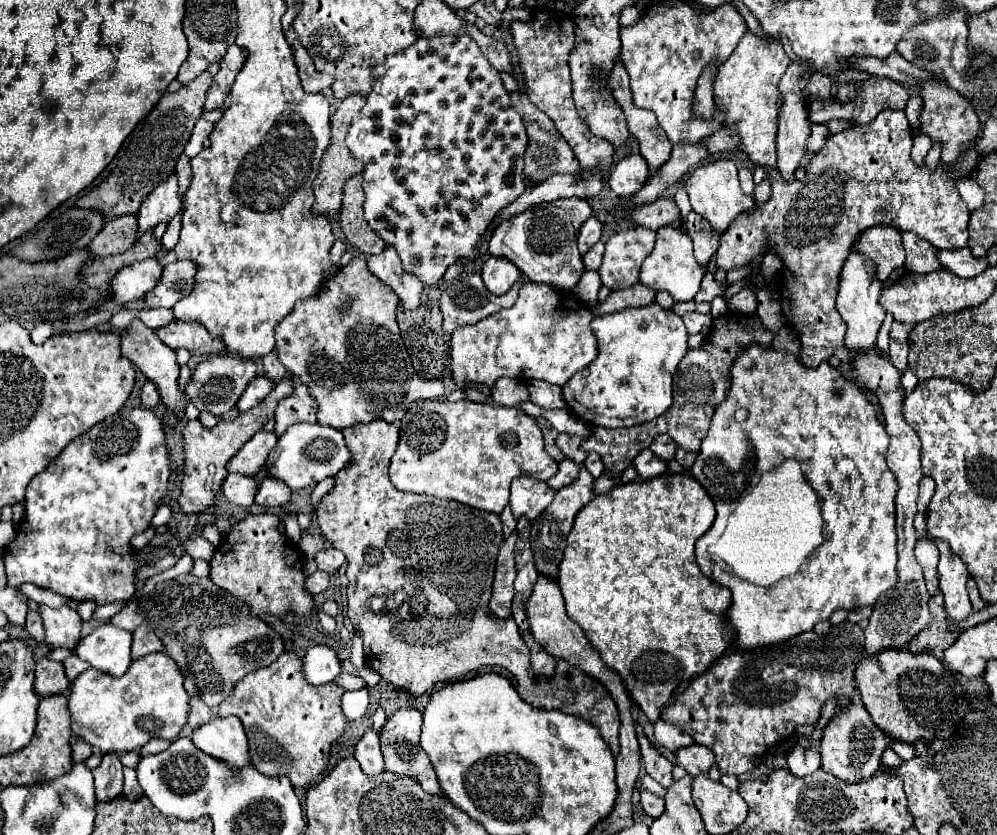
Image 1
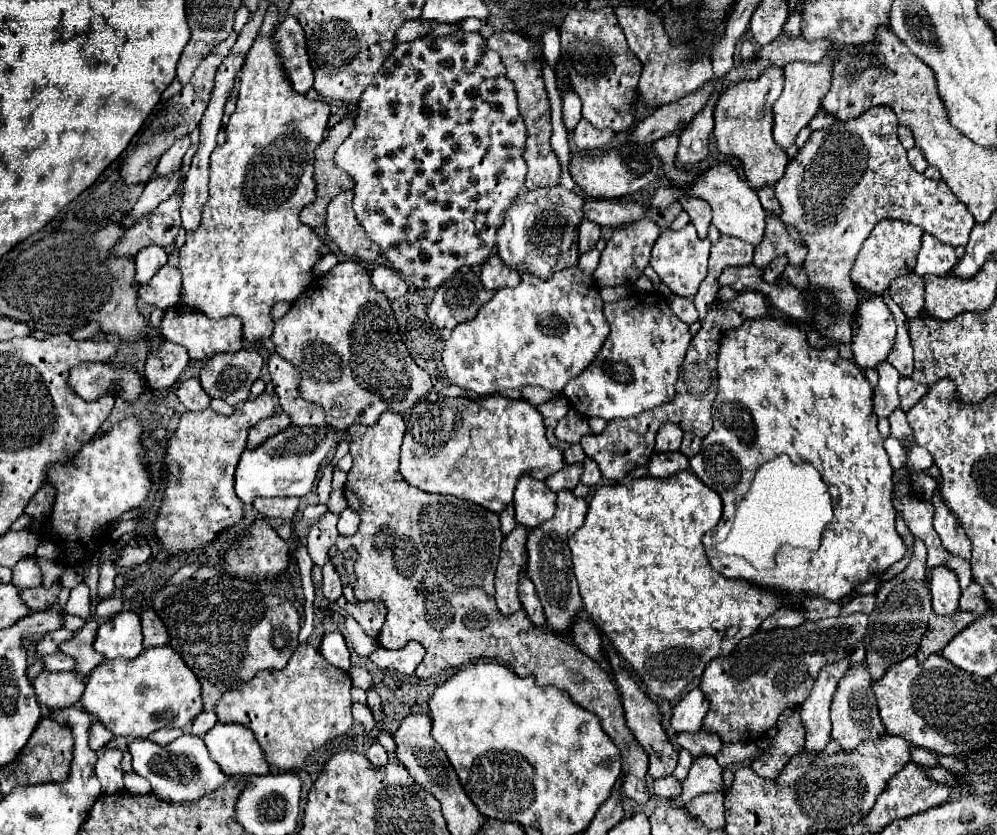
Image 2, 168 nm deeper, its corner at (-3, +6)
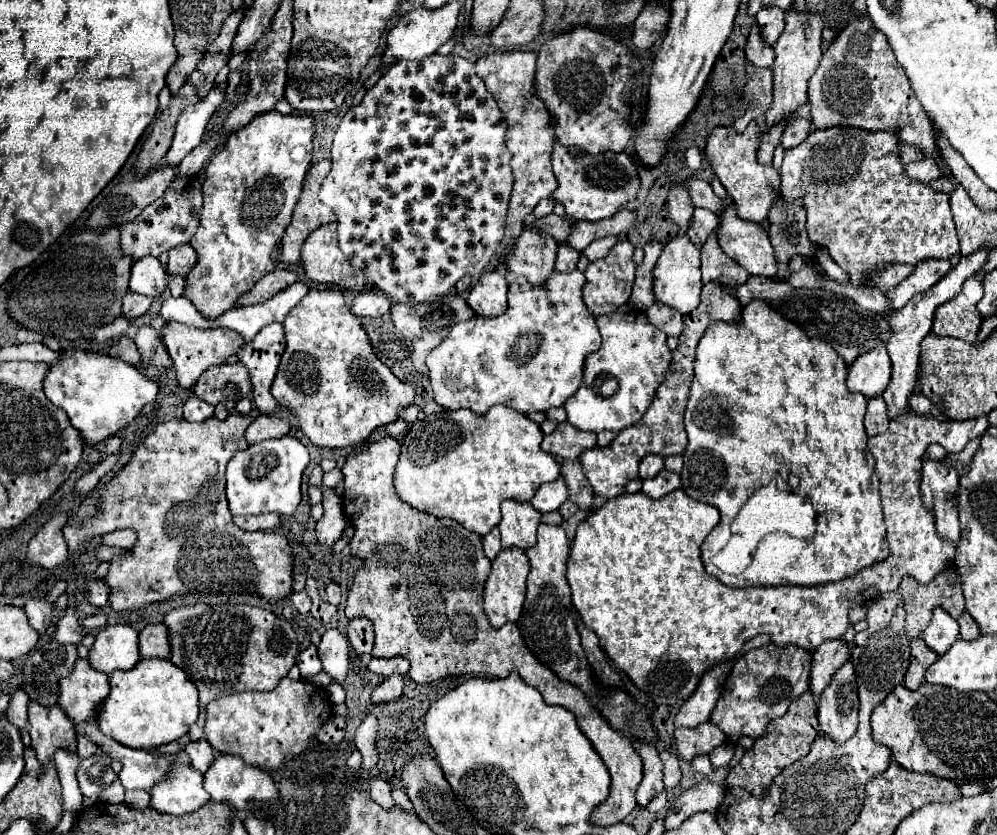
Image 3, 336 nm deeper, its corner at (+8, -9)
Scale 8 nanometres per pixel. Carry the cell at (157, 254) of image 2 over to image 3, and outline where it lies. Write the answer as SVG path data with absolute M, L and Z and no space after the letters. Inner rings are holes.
M145 256L141 260L135 260L133 268L131 268L129 288L131 288L131 292L157 298L167 288L167 270L153 256Z

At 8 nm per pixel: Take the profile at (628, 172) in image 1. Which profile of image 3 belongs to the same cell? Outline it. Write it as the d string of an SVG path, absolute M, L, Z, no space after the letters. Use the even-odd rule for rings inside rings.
M555 142L553 148L553 172L559 186L551 194L555 202L565 206L565 214L571 220L597 222L619 212L627 202L635 200L639 190L637 164L625 152L605 152L599 156L581 156L573 158L565 146Z

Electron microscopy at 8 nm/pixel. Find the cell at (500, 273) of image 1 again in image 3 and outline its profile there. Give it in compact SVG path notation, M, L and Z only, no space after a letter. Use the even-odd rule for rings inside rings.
M485 272L469 292L467 304L477 316L497 316L507 310L509 282L499 272Z

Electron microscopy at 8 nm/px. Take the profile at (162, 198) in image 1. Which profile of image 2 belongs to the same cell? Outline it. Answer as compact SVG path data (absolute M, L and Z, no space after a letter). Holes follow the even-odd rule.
M188 137L176 141L176 143L160 157L160 161L158 161L158 165L156 165L156 175L160 177L160 175L178 171L178 169L180 169L180 163L182 163L182 157L184 157L184 153L188 151L188 147L190 147Z

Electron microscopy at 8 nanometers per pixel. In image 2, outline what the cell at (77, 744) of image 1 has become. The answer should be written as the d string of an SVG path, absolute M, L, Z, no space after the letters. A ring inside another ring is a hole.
M94 721L90 727L90 749L94 749L94 751L102 749L110 739L112 739L112 733L102 723Z

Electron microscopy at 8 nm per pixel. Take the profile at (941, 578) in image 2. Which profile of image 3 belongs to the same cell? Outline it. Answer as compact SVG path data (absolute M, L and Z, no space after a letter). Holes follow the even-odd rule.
M935 608L931 624L923 632L925 644L933 652L937 652L937 656L943 656L957 638L959 638L957 620L953 620L943 608Z

